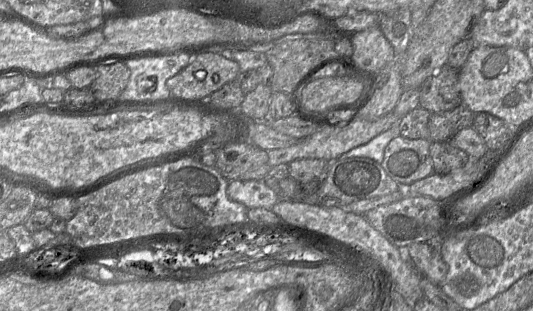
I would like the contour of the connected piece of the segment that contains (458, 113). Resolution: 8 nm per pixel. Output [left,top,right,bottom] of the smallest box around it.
[429,103,474,141]

